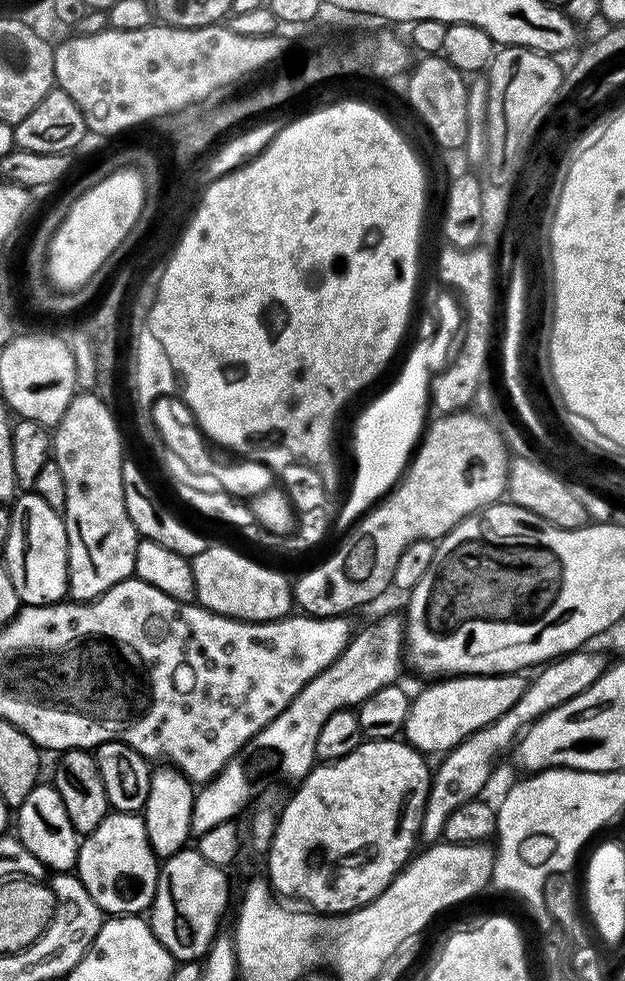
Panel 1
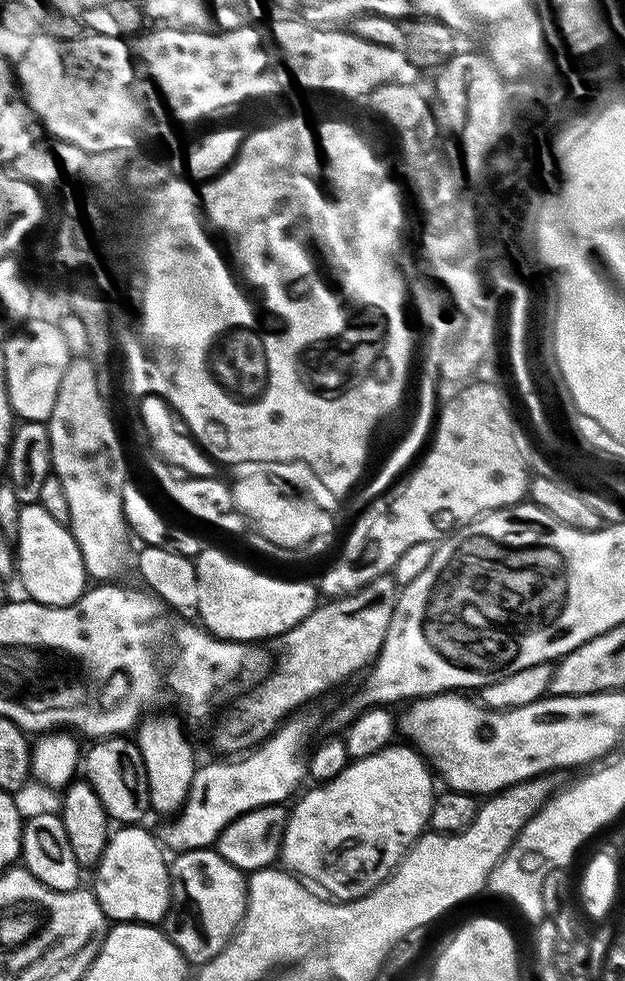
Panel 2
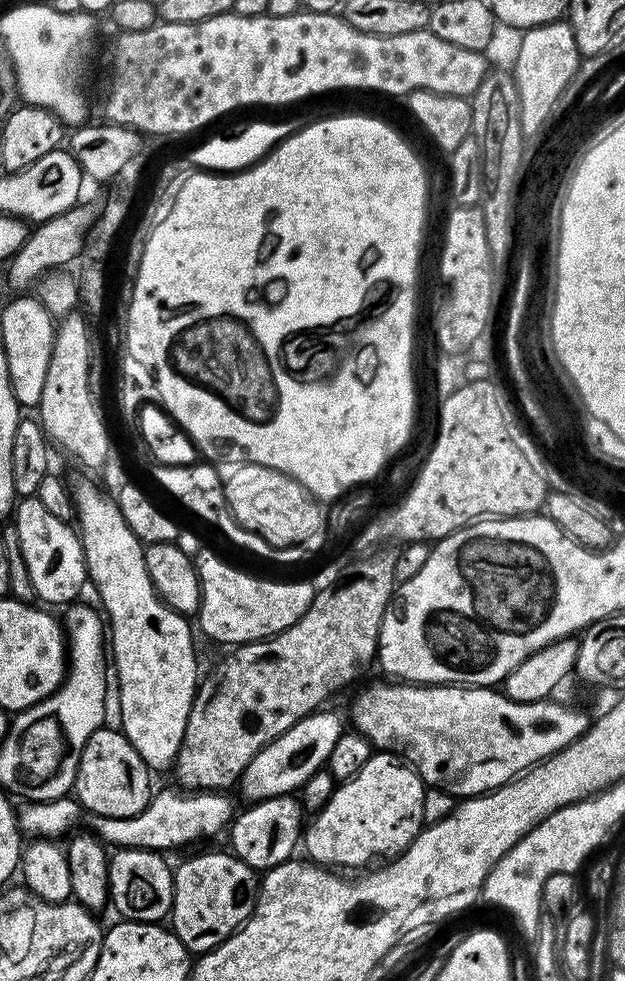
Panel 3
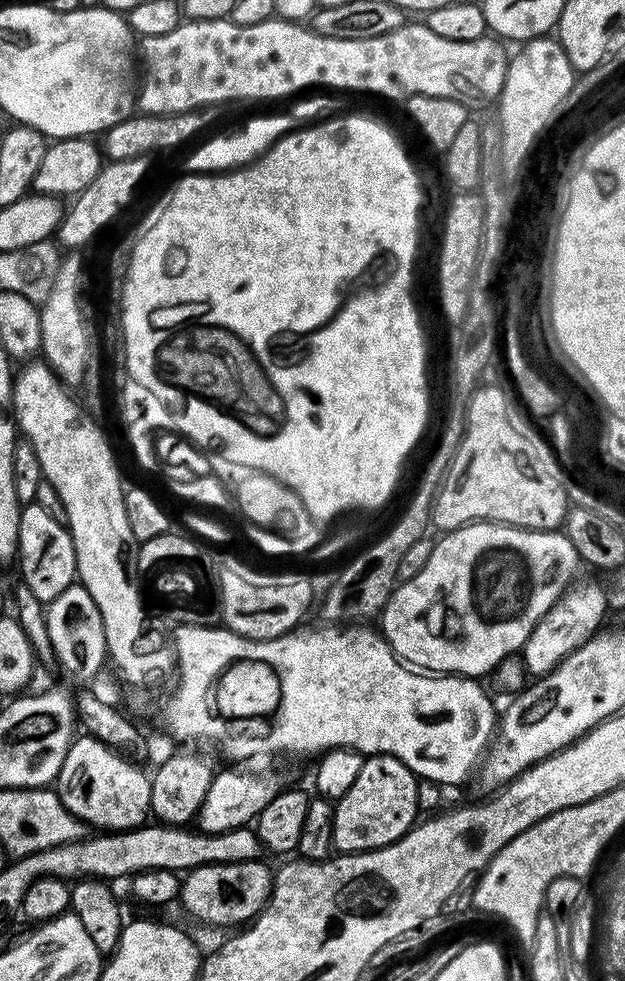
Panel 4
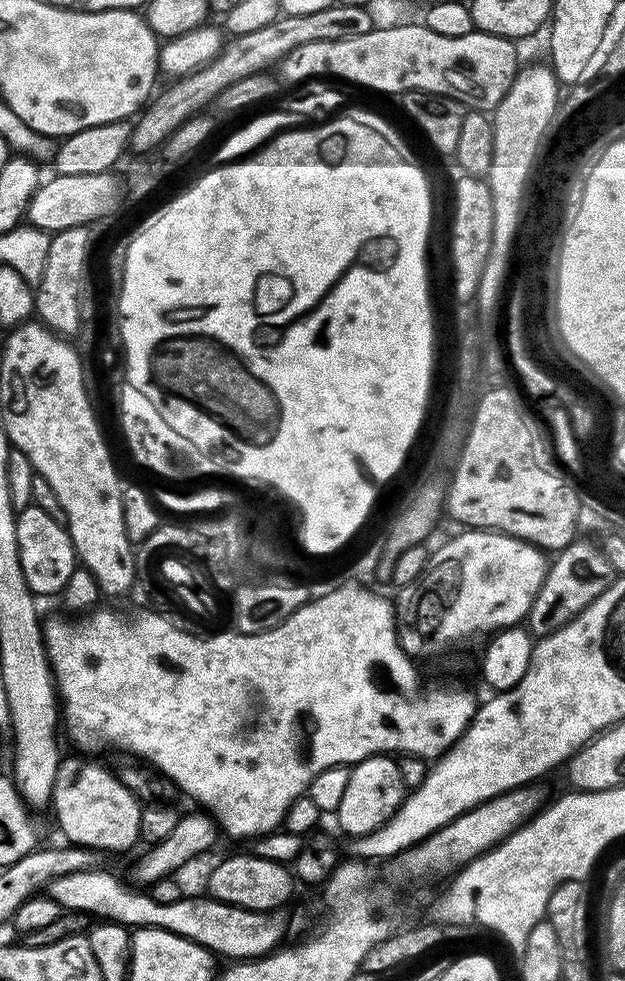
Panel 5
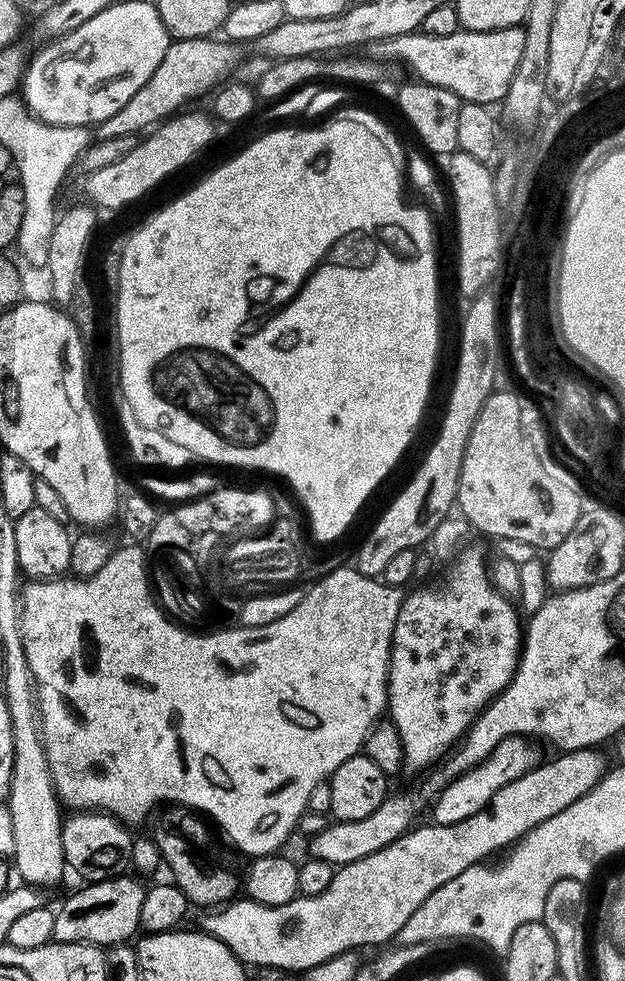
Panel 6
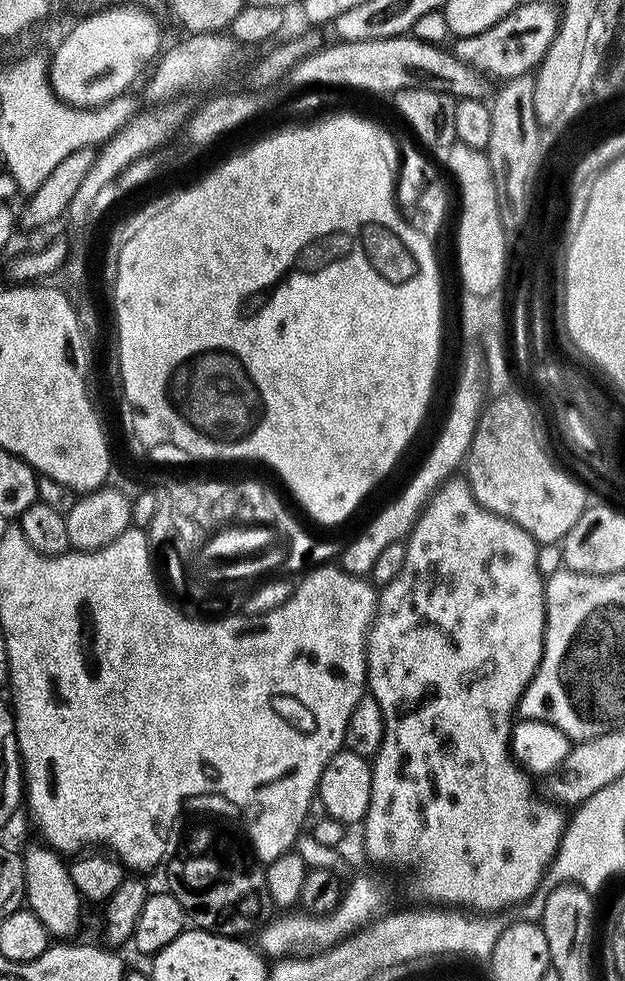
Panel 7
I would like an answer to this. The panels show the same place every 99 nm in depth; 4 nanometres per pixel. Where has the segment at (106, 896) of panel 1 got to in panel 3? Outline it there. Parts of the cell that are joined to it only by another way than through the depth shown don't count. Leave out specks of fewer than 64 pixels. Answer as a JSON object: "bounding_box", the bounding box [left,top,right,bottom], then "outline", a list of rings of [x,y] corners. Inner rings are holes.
{"bounding_box":[108,848,174,922],"outline":[[[121,848],[111,853],[108,861],[108,894],[111,907],[121,912],[128,922],[160,922],[171,913],[174,898],[173,869],[163,860],[161,853],[147,848]]]}

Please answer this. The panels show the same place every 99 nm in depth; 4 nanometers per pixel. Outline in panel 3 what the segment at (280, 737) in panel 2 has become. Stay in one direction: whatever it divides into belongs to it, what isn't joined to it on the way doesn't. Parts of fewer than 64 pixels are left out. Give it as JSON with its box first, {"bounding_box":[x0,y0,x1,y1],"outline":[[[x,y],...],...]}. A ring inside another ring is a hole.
{"bounding_box":[87,788,234,850],"outline":[[[172,788],[166,789],[165,792],[157,791],[146,807],[130,818],[89,815],[87,827],[92,835],[99,836],[105,845],[115,846],[117,849],[147,848],[149,850],[165,850],[164,848],[178,848],[182,844],[192,844],[195,840],[216,836],[223,828],[225,831],[229,827],[234,811],[232,812],[232,800],[228,794],[223,791],[206,792]]]}

